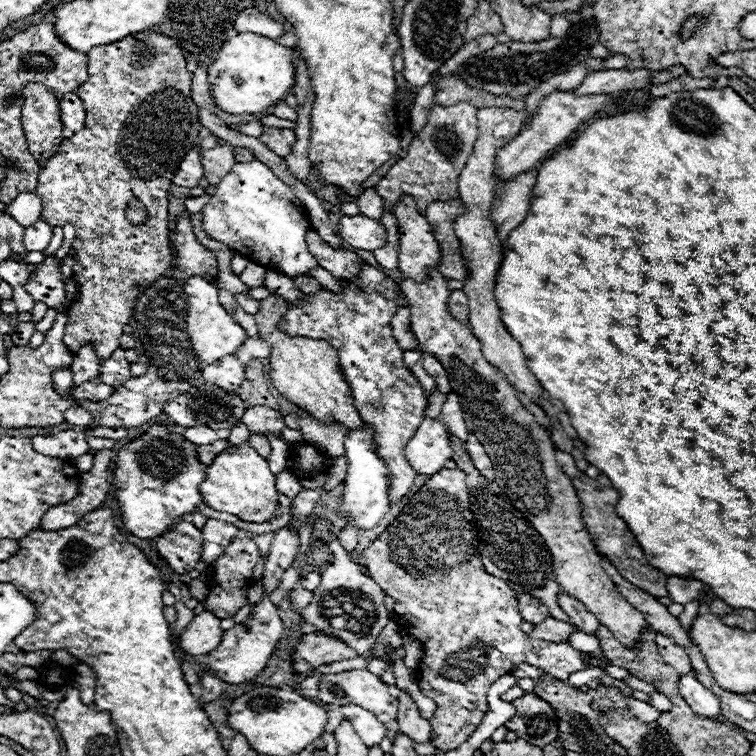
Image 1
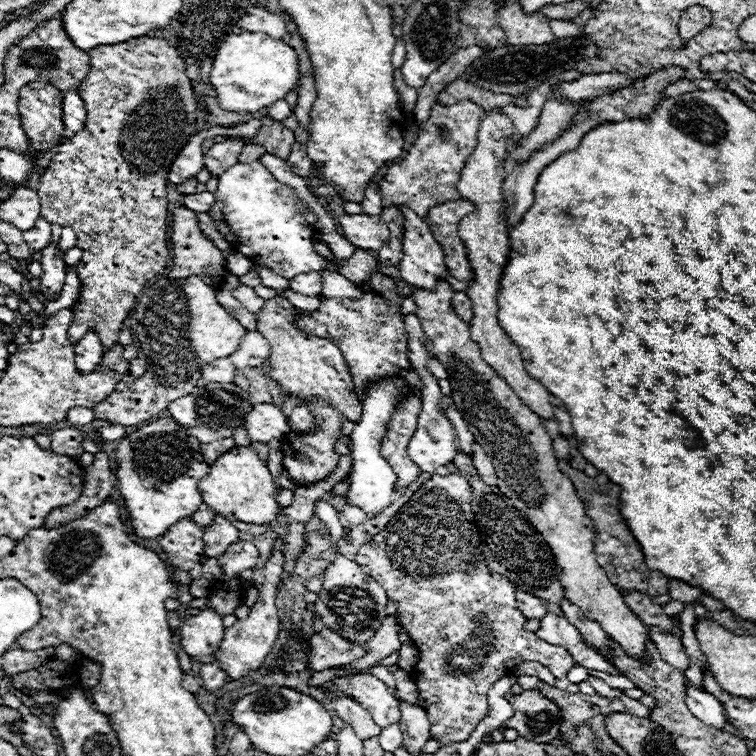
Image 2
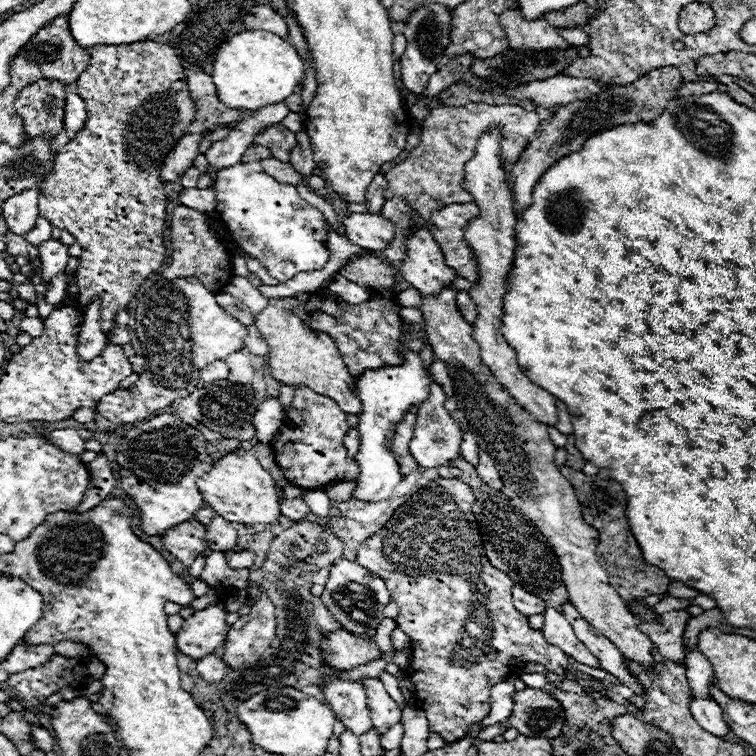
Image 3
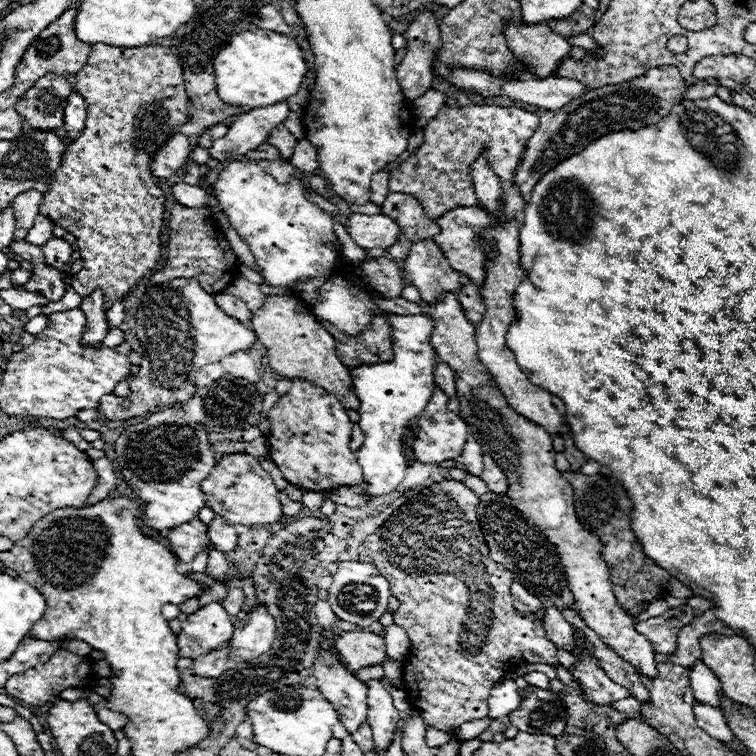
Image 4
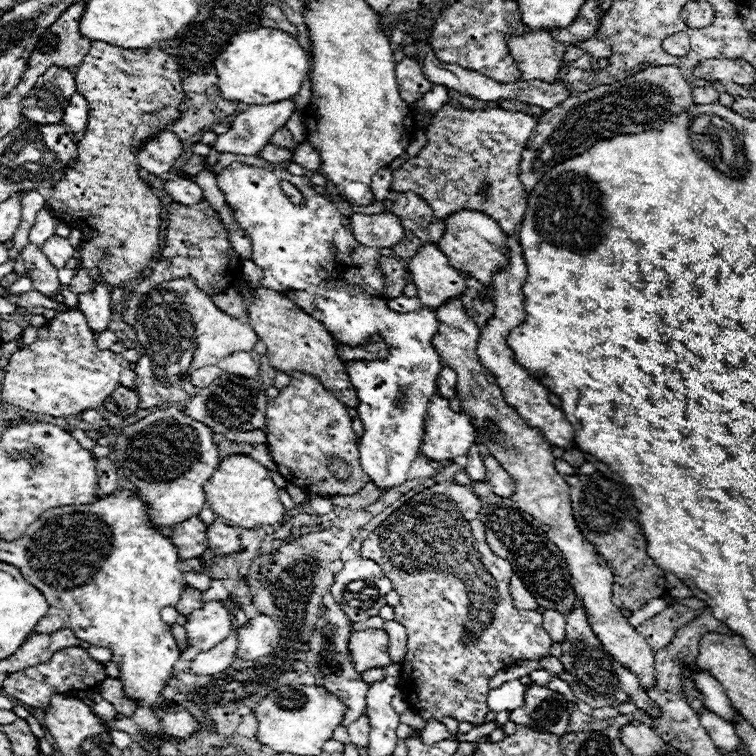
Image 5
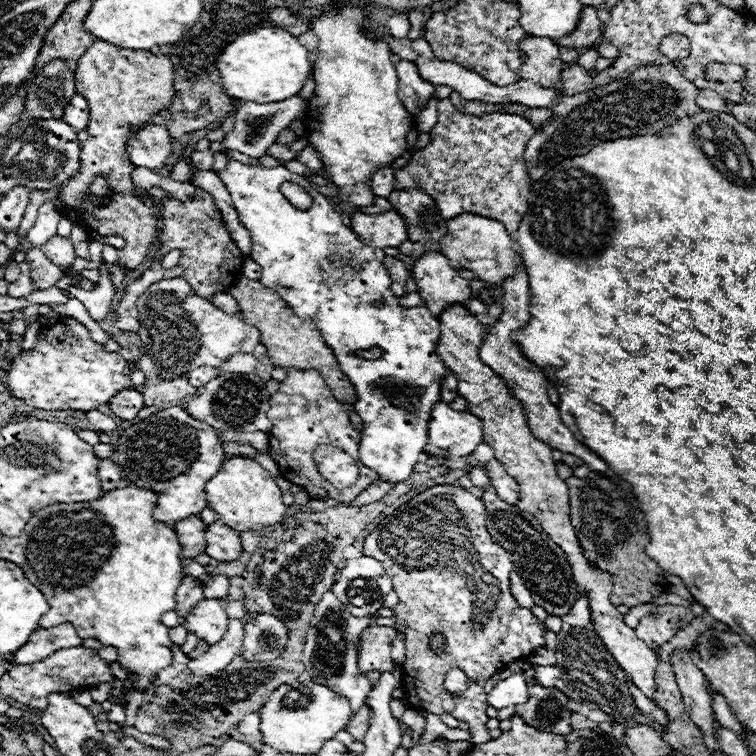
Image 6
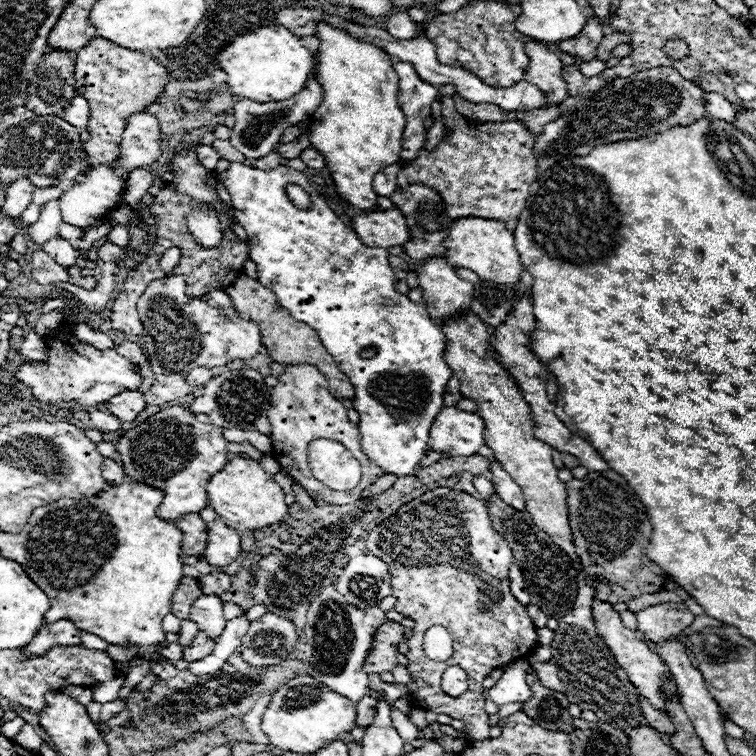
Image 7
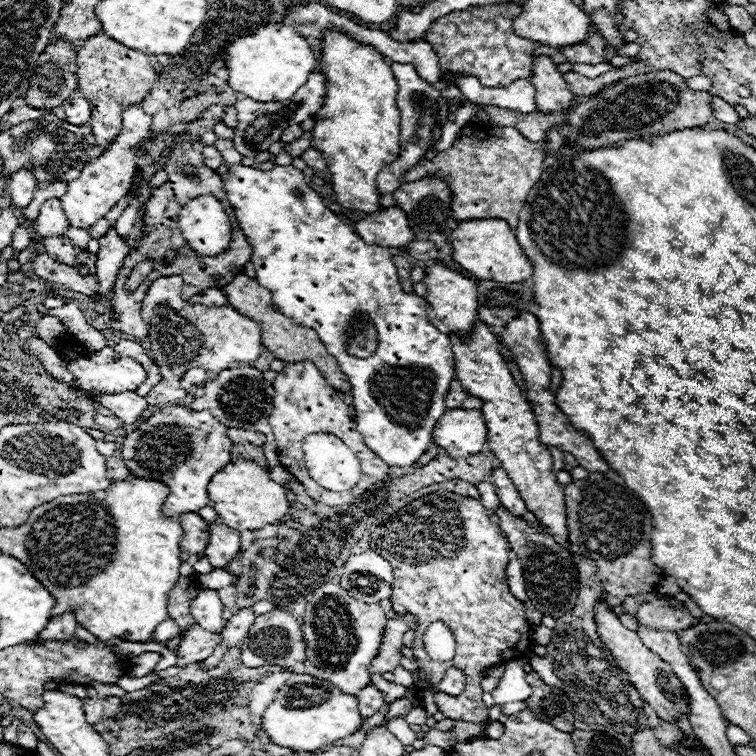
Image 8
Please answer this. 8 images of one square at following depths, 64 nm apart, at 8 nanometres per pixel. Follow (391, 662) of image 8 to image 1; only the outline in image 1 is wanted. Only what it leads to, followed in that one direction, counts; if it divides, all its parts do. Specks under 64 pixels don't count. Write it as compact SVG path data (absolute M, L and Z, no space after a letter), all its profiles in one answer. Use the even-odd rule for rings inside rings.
M314 632L314 634L306 634L298 642L294 650L294 668L298 672L312 672L318 666L332 664L338 660L350 660L356 656L358 652L354 652L342 640L330 638L328 634L322 632Z

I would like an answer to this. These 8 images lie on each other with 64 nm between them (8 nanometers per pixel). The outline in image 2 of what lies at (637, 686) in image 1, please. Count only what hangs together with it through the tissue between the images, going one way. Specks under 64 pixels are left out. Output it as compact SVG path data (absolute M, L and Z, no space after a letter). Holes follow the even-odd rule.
M588 670L588 672L590 672L590 676L600 678L600 680L604 680L608 686L618 688L618 690L624 690L624 688L634 688L634 686L636 686L636 684L634 684L632 680L628 680L626 676L612 676L612 674L606 674L606 672L596 672L596 670Z

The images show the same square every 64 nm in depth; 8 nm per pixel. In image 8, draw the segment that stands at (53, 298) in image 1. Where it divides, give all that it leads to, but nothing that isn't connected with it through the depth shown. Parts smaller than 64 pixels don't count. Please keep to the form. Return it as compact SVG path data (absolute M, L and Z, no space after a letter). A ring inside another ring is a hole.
M50 236L50 238L44 238L42 244L44 244L44 252L50 254L50 258L54 258L56 262L74 264L76 248L72 246L70 238L66 238L66 236Z

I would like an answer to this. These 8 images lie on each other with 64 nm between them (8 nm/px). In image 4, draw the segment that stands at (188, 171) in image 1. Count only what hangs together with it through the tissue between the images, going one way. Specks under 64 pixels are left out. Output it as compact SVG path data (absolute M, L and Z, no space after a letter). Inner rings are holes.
M172 134L166 140L166 144L154 152L150 160L150 168L156 174L156 178L168 178L184 164L188 154L190 154L188 138L182 134Z

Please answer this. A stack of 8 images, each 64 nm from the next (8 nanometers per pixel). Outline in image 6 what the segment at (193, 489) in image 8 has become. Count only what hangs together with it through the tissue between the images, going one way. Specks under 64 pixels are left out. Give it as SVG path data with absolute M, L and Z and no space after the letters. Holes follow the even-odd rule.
M170 406L126 428L118 438L116 460L128 480L158 494L154 518L174 524L192 514L198 516L208 506L204 486L222 468L224 448L218 430L190 418L184 408Z

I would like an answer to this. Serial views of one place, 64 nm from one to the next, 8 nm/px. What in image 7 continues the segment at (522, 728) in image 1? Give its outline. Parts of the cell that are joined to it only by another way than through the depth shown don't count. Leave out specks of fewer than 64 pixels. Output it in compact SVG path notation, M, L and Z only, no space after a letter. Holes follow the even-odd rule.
M528 674L526 682L532 688L532 698L530 698L530 702L524 704L522 710L530 718L534 718L540 726L570 734L570 730L574 730L574 726L572 726L572 716L568 712L568 706L570 706L568 698L562 692L542 686L536 674Z

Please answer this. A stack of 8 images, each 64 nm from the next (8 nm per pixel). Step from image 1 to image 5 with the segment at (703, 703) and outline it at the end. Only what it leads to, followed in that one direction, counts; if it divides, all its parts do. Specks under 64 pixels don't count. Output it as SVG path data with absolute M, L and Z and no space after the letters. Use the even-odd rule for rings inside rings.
M710 710L702 712L700 714L700 724L706 728L712 742L720 750L724 750L724 752L738 752L740 750L740 738L738 738L734 726L724 722L722 718L718 718L714 712L710 712Z

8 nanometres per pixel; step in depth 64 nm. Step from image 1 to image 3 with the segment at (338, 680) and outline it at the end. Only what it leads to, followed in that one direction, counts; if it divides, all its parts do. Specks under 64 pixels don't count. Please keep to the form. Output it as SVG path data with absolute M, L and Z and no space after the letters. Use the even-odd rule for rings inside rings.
M378 678L362 680L366 688L366 704L370 710L370 718L374 722L374 730L382 736L390 726L400 722L402 710L400 706L388 696L384 684Z

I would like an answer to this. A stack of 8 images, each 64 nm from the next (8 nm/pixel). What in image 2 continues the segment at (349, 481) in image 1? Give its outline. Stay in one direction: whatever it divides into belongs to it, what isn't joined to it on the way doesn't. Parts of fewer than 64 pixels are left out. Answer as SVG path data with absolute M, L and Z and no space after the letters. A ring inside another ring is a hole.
M414 368L404 370L402 374L398 374L394 378L376 380L366 388L366 394L362 400L362 418L358 420L358 424L354 426L354 430L350 434L352 474L350 474L350 488L348 488L348 502L352 502L354 506L358 506L366 512L388 508L392 502L392 494L394 494L394 486L396 486L398 476L392 470L392 466L388 464L388 460L382 458L382 454L380 454L382 444L380 442L386 434L386 426L388 426L398 402L408 394L422 394L422 380Z

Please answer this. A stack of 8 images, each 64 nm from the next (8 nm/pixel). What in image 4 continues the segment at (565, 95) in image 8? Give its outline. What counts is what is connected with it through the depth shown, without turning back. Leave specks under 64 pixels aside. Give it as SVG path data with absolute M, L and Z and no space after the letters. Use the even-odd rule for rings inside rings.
M506 24L504 34L512 54L520 58L526 70L536 78L554 76L560 60L570 52L570 44L554 34L548 24Z

